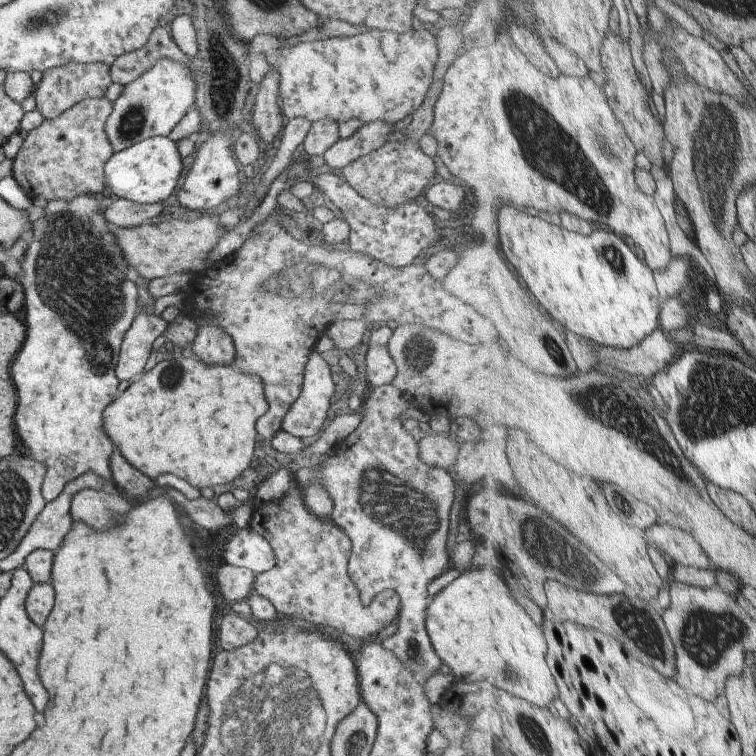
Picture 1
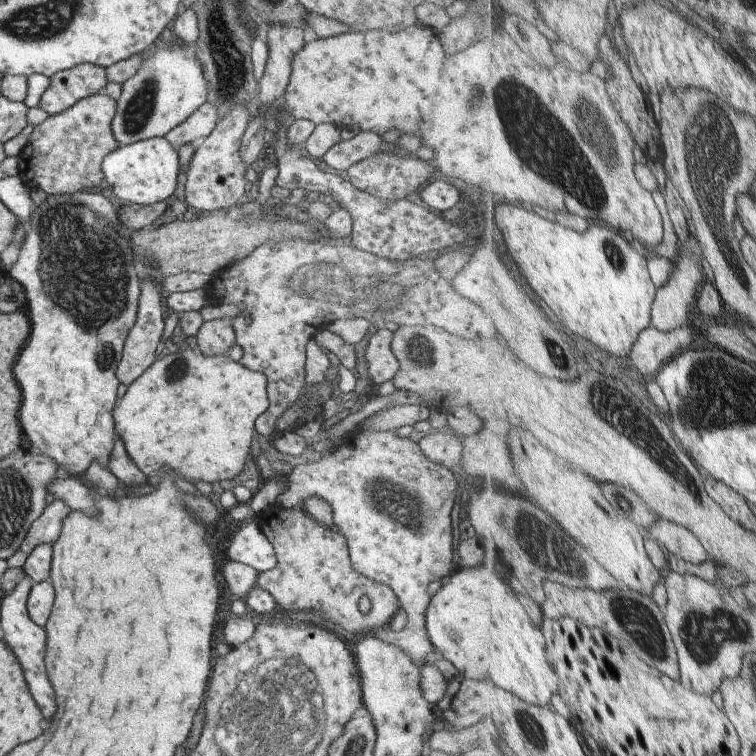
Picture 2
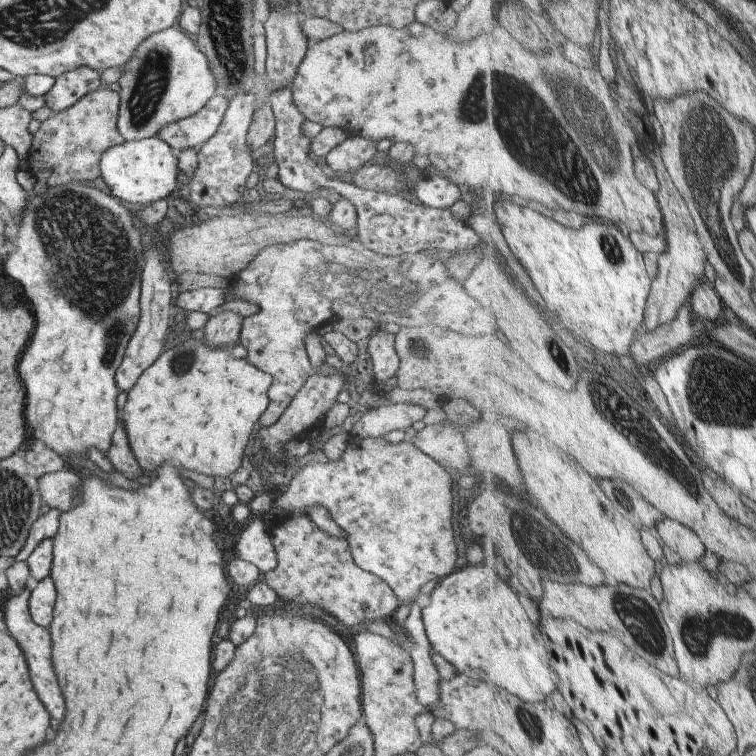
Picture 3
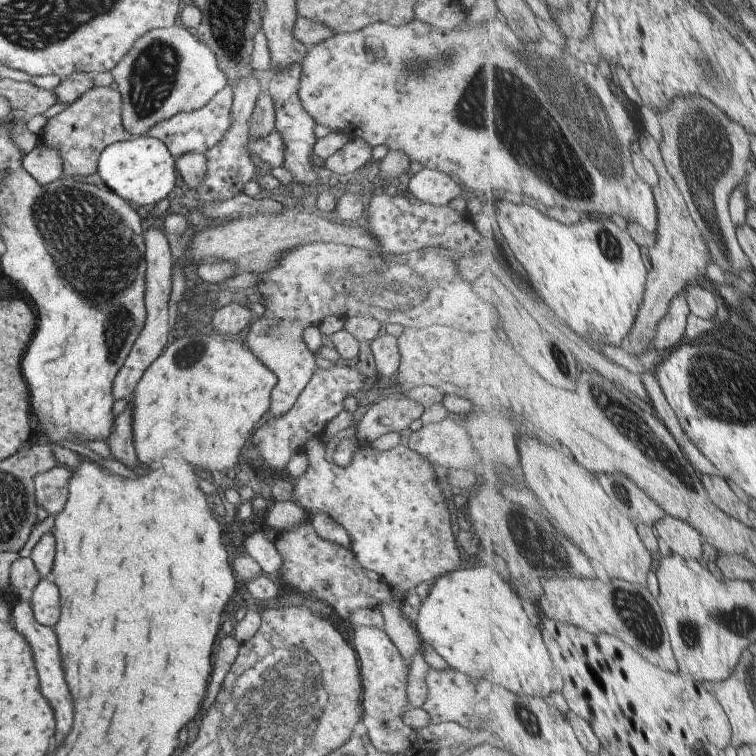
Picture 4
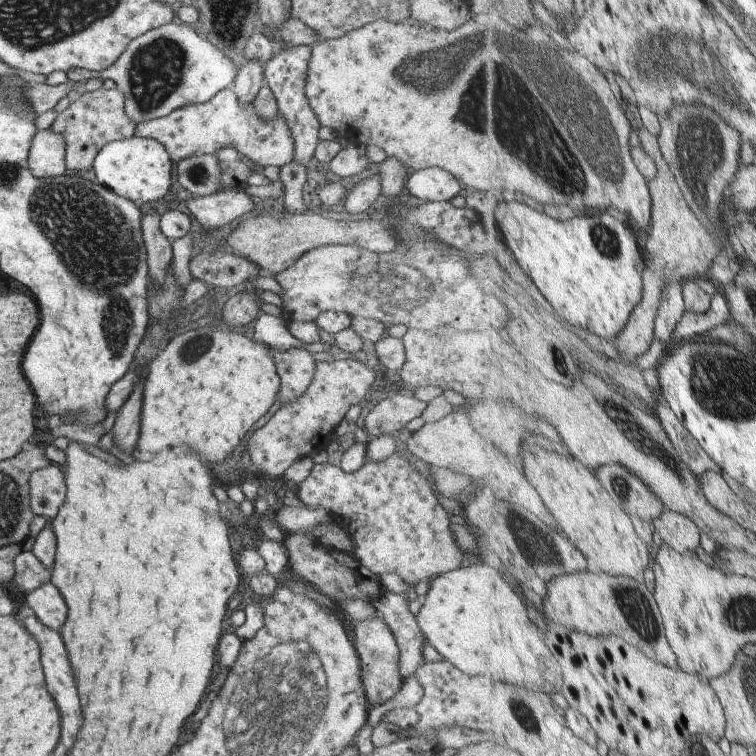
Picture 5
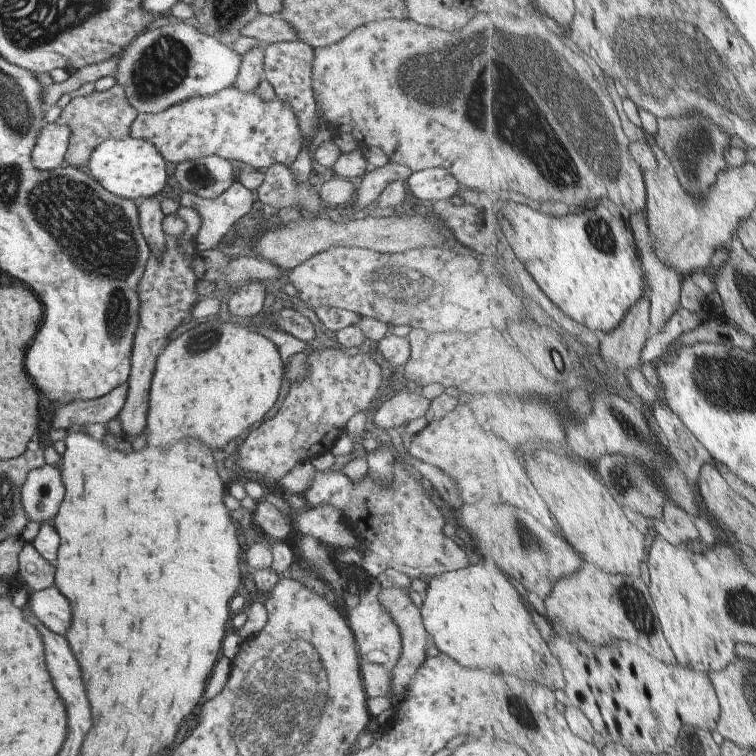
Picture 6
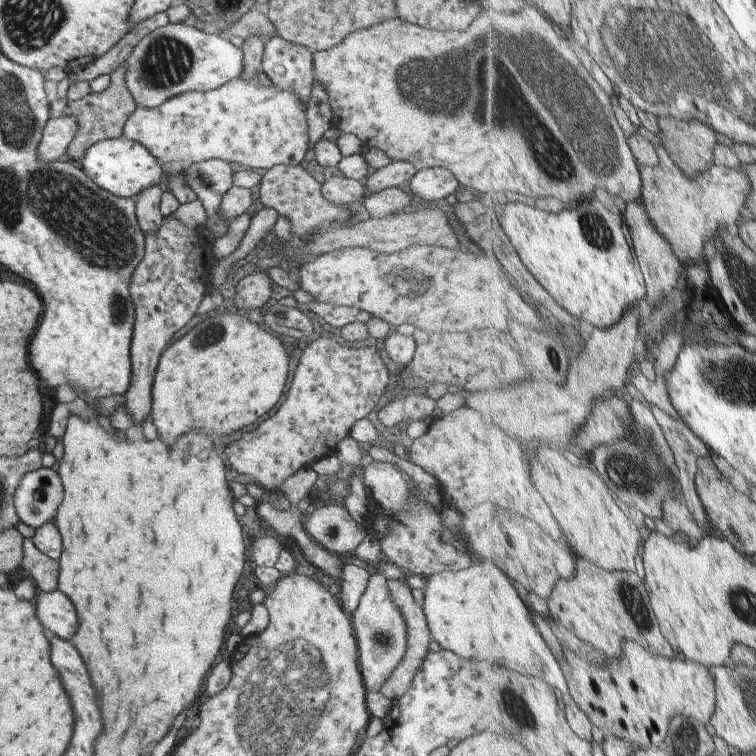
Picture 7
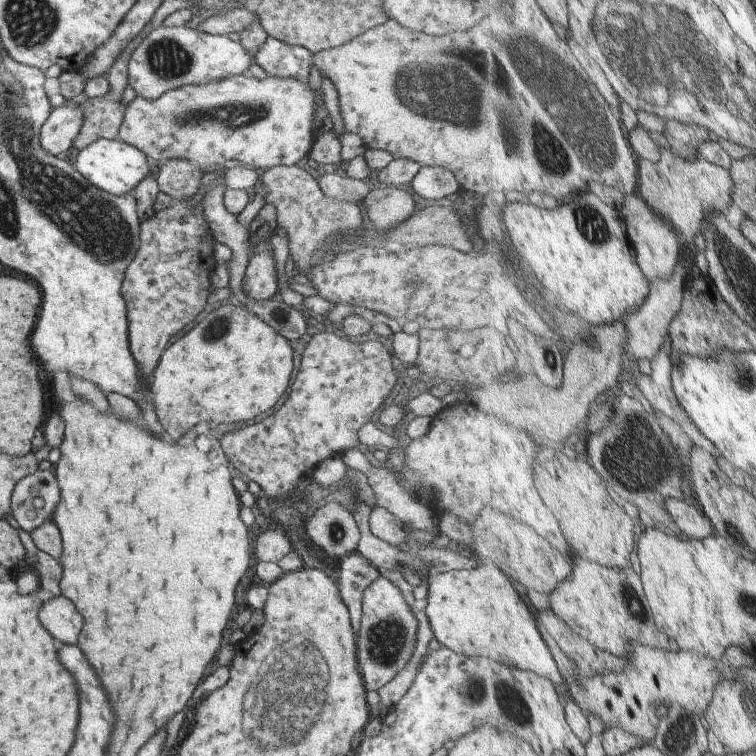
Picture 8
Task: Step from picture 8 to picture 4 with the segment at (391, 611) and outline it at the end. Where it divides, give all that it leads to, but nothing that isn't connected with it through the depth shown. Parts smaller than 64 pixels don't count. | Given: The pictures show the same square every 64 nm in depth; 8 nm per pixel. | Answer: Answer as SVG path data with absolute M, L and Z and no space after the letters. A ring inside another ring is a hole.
M355 627L354 650L360 667L363 686L363 718L361 728L366 730L374 748L384 754L404 753L420 744L418 731L404 724L404 712L412 709L406 695L408 686L409 664L402 658L396 645L390 640L385 630L377 627Z

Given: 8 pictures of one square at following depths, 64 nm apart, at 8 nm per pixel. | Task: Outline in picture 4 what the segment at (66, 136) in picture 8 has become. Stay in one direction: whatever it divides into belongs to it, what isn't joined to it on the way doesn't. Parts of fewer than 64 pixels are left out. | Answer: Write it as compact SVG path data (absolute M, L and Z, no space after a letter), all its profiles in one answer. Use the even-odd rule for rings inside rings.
M37 138L37 146L22 160L24 170L41 185L48 184L60 178L62 174L62 159L54 149L46 147Z

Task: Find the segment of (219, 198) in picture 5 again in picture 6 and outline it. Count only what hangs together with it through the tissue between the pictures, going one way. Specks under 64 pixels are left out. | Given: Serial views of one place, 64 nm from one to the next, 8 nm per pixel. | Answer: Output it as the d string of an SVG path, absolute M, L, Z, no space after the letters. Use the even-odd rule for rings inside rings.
M238 181L213 199L199 197L185 189L180 198L180 206L194 208L202 219L197 234L197 251L216 248L232 225L246 216L254 204L251 190Z

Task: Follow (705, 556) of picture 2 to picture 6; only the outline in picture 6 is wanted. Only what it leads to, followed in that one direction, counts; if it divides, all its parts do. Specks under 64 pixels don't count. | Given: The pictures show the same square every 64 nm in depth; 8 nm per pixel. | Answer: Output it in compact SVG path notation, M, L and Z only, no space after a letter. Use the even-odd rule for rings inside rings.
M671 499L666 503L663 517L652 521L658 535L665 536L672 544L679 547L688 547L686 542L690 542L690 540L700 540L700 532L694 516L680 508Z

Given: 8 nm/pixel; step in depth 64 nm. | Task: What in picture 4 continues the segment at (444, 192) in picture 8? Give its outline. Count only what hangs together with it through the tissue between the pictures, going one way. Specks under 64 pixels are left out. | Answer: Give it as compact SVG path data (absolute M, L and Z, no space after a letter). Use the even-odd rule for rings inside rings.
M425 167L412 174L409 191L422 203L444 206L456 200L463 187L445 172Z

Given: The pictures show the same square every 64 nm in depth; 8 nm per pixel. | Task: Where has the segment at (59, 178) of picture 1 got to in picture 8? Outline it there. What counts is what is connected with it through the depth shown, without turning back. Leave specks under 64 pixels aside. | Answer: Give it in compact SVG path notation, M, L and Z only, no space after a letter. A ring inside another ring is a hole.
M126 48L119 54L115 63L107 70L107 79L110 83L109 93L99 97L83 98L81 109L83 112L83 123L78 132L78 136L73 140L72 152L81 151L89 144L96 142L98 139L114 139L119 136L119 128L121 127L123 116L125 115L127 106L122 104L122 96L128 82L128 61L131 55L131 50Z

